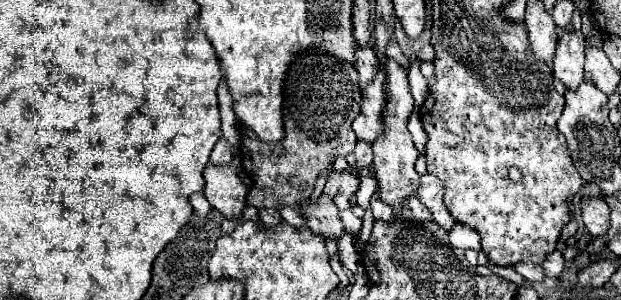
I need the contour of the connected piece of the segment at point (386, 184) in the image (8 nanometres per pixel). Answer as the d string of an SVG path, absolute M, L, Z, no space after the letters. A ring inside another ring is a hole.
M388 58L386 62L386 82L384 82L384 94L386 94L386 104L382 108L382 122L384 122L384 134L376 138L372 144L374 148L374 174L378 178L378 196L390 204L392 208L400 210L400 202L404 202L408 196L416 192L418 184L418 172L414 168L418 152L414 148L412 136L406 128L408 118L414 108L414 98L408 86L408 70L402 68L396 60Z

